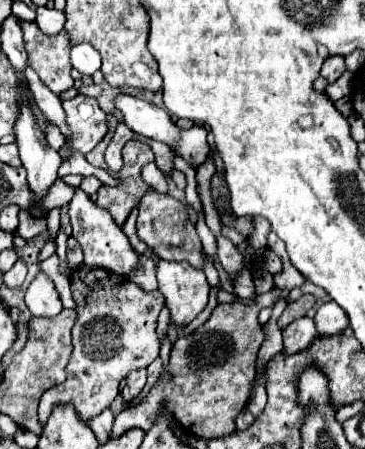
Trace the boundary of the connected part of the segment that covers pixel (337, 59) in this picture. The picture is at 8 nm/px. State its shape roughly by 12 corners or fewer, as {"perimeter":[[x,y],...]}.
{"perimeter":[[341,55],[329,57],[321,67],[327,83],[337,81],[345,73]]}

